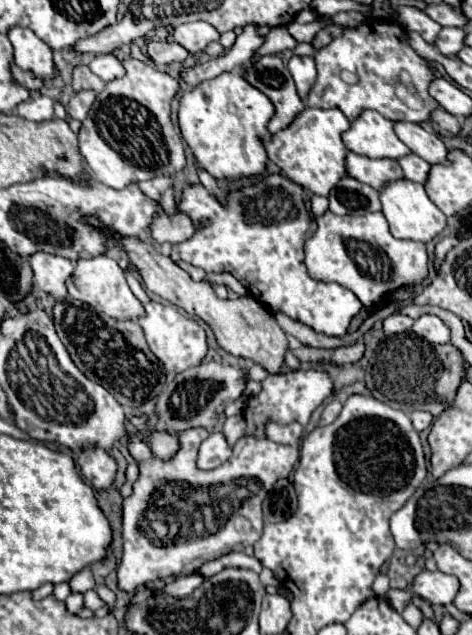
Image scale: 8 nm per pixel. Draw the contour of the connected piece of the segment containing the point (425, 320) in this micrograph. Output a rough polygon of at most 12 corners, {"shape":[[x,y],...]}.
{"shape":[[433,314],[415,320],[413,332],[431,344],[447,344],[449,328]]}

